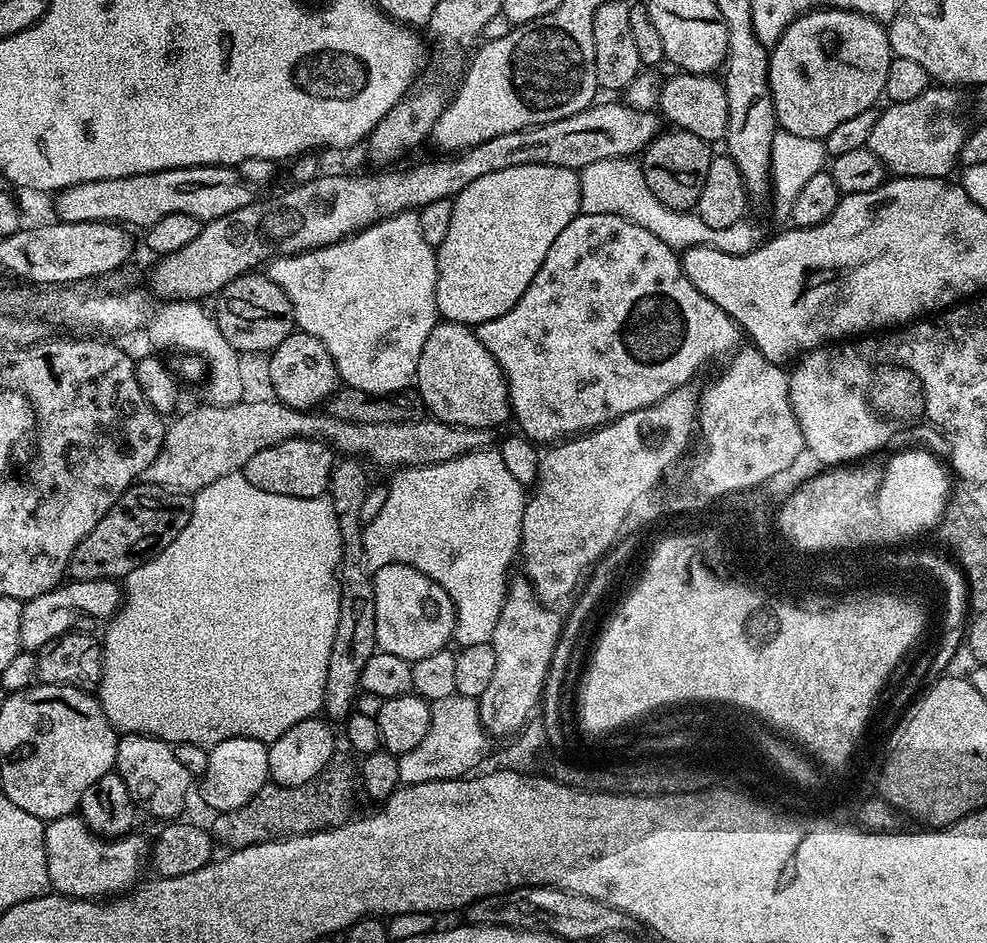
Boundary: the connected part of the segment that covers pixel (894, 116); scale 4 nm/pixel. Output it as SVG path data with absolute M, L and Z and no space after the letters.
M929 86L916 100L889 103L885 112L881 111L874 122L874 130L870 130L870 138L866 147L884 163L885 169L893 177L902 176L934 176L944 178L949 175L952 167L957 167L960 151L964 145L966 127L960 117L960 96L952 86Z

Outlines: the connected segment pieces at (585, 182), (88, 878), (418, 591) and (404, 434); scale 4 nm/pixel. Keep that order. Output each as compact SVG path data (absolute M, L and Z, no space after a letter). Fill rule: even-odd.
M617 158L590 162L590 166L579 169L578 175L580 177L580 211L583 214L618 214L650 230L650 234L654 234L674 250L697 248L705 244L710 248L722 250L726 254L744 256L757 247L756 232L748 222L726 226L726 230L710 230L710 226L703 224L695 211L675 212L662 206L662 202L654 198L650 186L646 186L644 172L635 159Z
M76 814L47 821L44 845L49 885L69 898L104 898L107 892L120 894L131 889L141 879L140 867L150 856L149 841L134 835L127 834L109 842L93 833Z
M406 564L382 566L374 572L376 648L409 662L445 651L453 639L456 610L447 590ZM428 620L432 625L427 628Z
M274 398L248 401L241 400L232 406L200 404L200 406L178 417L172 424L170 422L164 431L164 438L162 446L159 447L158 455L143 471L141 481L145 484L156 484L175 491L197 492L209 485L210 482L217 481L218 478L243 471L246 462L258 454L259 450L264 450L267 446L277 445L278 442L289 441L290 438L294 437L306 437L329 442L333 449L344 452L343 455L363 456L362 454L364 454L376 463L382 466L392 466L391 468L444 463L467 452L491 449L498 438L497 431L492 428L454 426L435 418L427 418L428 420L420 422L418 420L408 421L402 424L358 424L342 422L341 419L336 419L322 412L318 414L319 412L286 407Z

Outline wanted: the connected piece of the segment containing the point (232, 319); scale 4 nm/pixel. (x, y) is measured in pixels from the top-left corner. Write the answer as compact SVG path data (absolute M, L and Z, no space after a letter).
M256 270L231 280L225 288L220 289L214 303L214 313L223 337L240 354L271 353L296 328L296 315L282 286L278 286L267 274Z

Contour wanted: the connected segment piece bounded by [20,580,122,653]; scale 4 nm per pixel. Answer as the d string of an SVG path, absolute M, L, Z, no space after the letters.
M77 580L57 586L51 592L23 601L20 647L37 653L46 642L73 631L79 616L97 616L101 622L107 622L116 615L121 603L122 588L115 580Z

